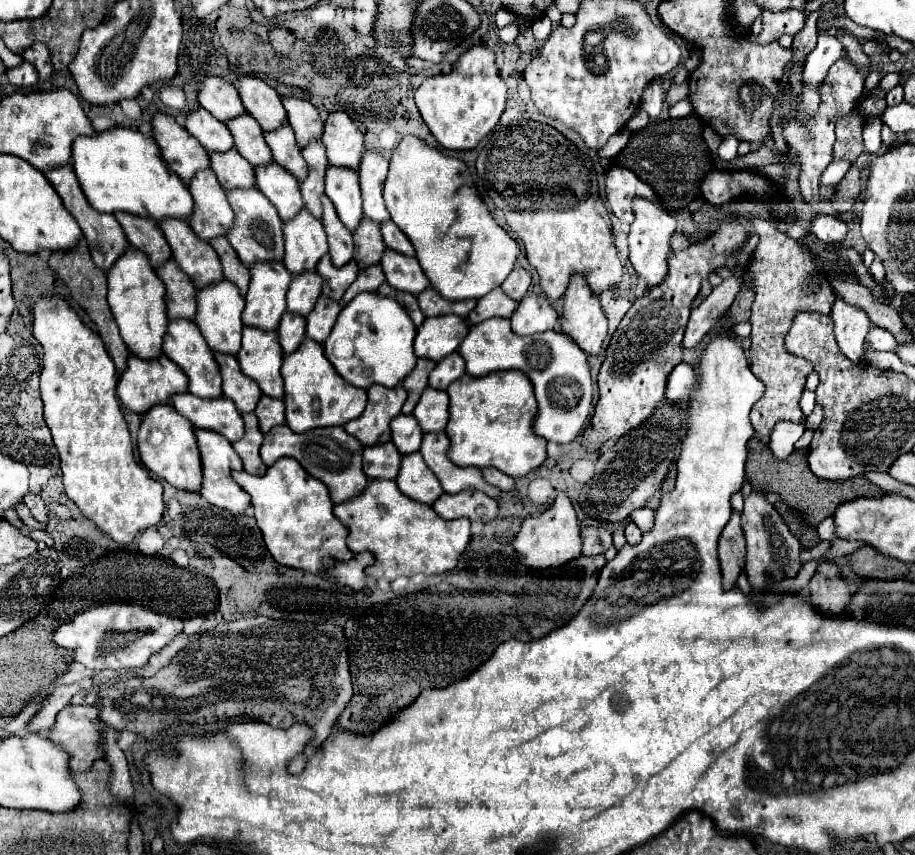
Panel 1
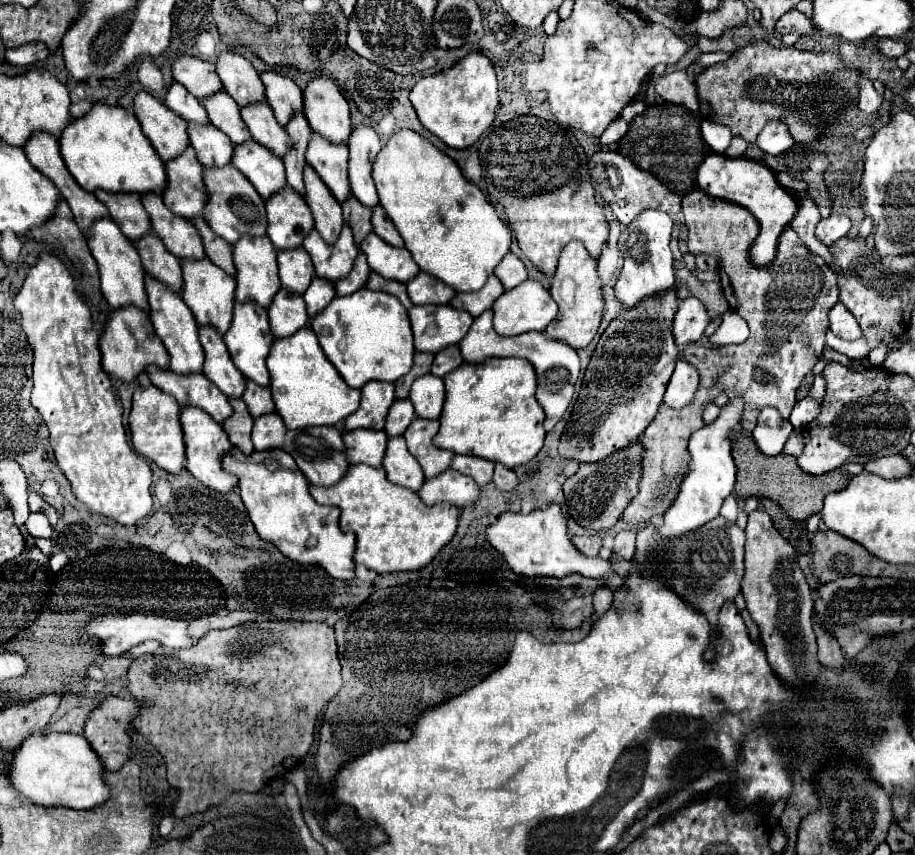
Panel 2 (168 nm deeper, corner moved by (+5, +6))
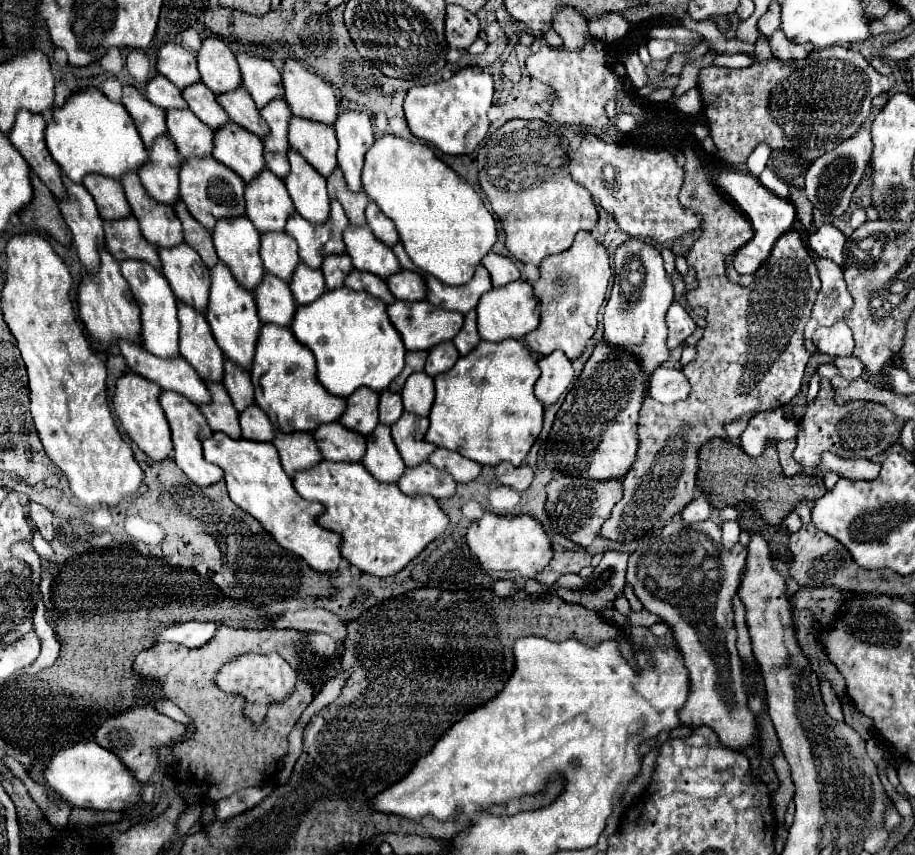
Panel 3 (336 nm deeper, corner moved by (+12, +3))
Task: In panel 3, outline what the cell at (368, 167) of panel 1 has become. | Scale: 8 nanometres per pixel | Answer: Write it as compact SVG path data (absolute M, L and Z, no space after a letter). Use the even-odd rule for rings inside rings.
M340 111L334 129L338 137L338 167L346 177L348 189L360 191L364 153L374 143L370 117L364 111Z

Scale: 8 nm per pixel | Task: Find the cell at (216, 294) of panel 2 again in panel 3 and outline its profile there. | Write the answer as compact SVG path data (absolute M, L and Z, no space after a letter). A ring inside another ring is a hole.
M186 243L176 249L158 249L162 261L162 273L168 279L174 295L196 311L206 313L210 295L210 271L200 261L200 255Z

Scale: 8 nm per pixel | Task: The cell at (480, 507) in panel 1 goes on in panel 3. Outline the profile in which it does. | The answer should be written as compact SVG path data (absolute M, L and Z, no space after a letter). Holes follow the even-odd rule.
M424 461L424 463L416 465L416 469L404 471L404 477L400 477L398 487L406 495L428 493L436 499L442 499L442 497L454 495L456 481L452 479L450 473L444 473L444 471L436 469L432 463Z

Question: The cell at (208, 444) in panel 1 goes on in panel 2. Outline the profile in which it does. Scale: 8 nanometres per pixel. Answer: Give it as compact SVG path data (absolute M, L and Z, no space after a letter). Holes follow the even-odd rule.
M187 406L181 410L181 426L183 426L183 434L185 434L185 468L207 488L217 490L221 494L231 492L237 486L237 478L233 474L227 474L221 468L221 458L233 448L225 430L221 428L221 424L217 424L207 412Z

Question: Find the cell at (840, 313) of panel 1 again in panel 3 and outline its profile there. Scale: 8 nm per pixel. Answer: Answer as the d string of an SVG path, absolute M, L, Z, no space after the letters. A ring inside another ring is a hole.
M838 321L832 327L820 327L816 329L812 343L816 345L818 353L834 355L834 357L848 357L854 349L852 331L844 321Z

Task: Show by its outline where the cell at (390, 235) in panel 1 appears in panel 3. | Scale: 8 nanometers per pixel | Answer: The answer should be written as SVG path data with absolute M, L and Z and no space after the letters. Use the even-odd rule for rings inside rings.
M372 201L368 207L366 207L366 223L368 227L372 229L372 233L382 241L386 243L388 247L394 247L398 243L398 231L394 227L394 221L388 219L380 209L378 205Z

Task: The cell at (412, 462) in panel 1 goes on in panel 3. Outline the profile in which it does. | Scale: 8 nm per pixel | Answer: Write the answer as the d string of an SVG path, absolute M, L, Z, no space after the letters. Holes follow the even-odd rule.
M378 425L368 437L368 449L364 453L362 465L374 475L374 479L384 481L384 483L396 483L406 465L392 441L390 427L388 425Z

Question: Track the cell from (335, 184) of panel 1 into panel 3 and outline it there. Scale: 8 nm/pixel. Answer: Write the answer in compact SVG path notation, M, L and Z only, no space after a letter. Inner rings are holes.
M292 117L288 125L288 141L324 177L338 165L338 141L332 125L316 125L316 121L304 121L304 117Z

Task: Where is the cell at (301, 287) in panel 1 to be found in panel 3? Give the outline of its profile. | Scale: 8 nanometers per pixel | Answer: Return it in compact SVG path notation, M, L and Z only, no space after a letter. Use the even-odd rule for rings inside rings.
M264 233L260 237L260 257L264 269L284 281L290 281L296 265L300 263L296 241L288 233Z

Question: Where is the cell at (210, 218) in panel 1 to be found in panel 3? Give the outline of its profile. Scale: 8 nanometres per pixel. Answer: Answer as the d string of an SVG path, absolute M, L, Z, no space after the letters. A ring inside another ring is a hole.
M168 135L158 137L148 149L148 165L140 169L144 189L160 203L174 205L178 201L178 171L180 155Z

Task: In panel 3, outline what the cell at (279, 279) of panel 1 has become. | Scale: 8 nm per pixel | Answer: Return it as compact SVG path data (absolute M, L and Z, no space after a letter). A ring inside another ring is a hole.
M230 217L216 223L212 231L218 257L230 267L240 285L254 291L264 277L262 259L258 253L260 233L248 217Z

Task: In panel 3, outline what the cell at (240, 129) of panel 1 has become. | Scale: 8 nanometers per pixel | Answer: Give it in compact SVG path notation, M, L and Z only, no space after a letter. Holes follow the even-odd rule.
M196 83L188 89L182 89L182 97L188 103L190 111L204 121L206 125L210 125L212 129L220 129L224 123L228 123L228 115L224 113L224 109L218 105L216 95L204 85L204 83Z

